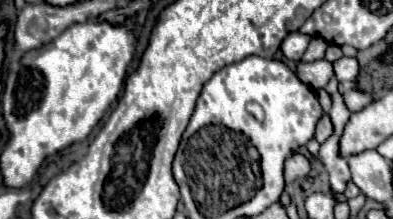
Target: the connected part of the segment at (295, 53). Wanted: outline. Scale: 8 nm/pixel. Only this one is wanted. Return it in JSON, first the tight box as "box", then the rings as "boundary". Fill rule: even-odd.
{"box":[281,32,311,62],"boundary":[[[293,32],[293,34],[289,34],[289,36],[283,40],[281,52],[285,54],[285,58],[299,62],[301,56],[303,56],[303,52],[307,50],[309,40],[311,40],[311,38],[305,36],[305,34],[301,34],[301,32]]]}

